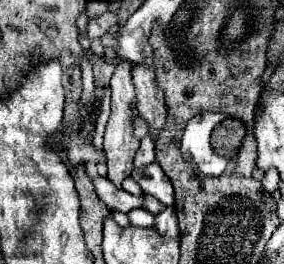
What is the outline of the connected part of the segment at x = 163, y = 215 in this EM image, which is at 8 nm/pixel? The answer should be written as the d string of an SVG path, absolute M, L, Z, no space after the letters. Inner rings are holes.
M164 208L154 218L154 228L164 238L178 238L178 218L176 218L176 212L172 208Z

